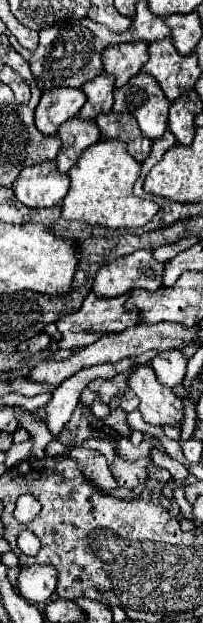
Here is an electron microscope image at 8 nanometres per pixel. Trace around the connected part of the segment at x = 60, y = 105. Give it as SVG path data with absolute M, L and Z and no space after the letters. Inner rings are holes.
M53 89L43 93L37 111L35 125L45 135L55 135L57 129L71 117L75 117L85 105L85 93L81 89Z

